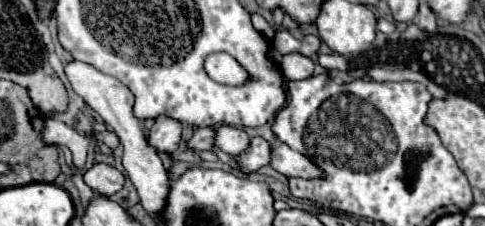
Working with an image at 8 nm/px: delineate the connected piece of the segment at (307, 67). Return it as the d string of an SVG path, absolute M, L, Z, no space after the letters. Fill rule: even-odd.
M293 52L293 54L283 56L281 70L287 80L305 80L313 74L313 62L307 56Z

